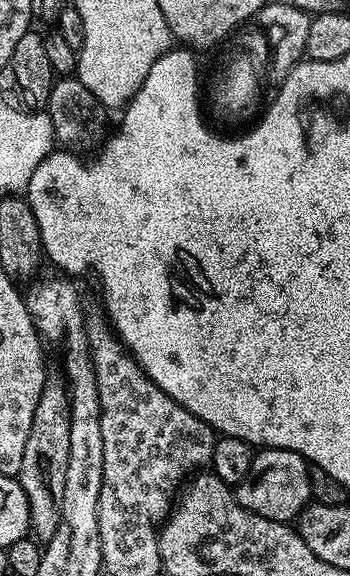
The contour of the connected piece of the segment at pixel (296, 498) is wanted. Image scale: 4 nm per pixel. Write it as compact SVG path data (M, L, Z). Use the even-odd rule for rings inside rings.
M261 448L253 455L252 465L242 483L235 485L237 502L247 511L262 518L287 524L295 521L312 500L310 465L294 450Z

